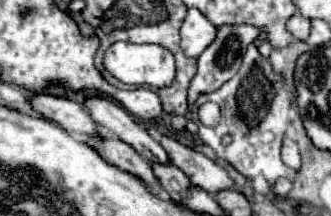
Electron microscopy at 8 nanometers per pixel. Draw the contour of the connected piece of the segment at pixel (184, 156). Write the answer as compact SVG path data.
M162 136L160 144L170 156L170 160L192 180L192 184L204 188L210 194L216 194L218 190L224 188L232 188L234 182L226 174L226 170L216 162L212 162L210 158L206 158L204 154L180 144L170 136Z

